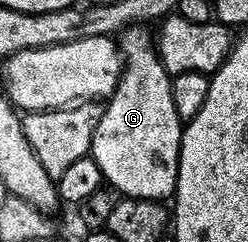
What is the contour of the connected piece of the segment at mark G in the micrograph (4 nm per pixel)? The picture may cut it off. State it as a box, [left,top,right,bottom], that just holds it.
[89,26,185,202]

